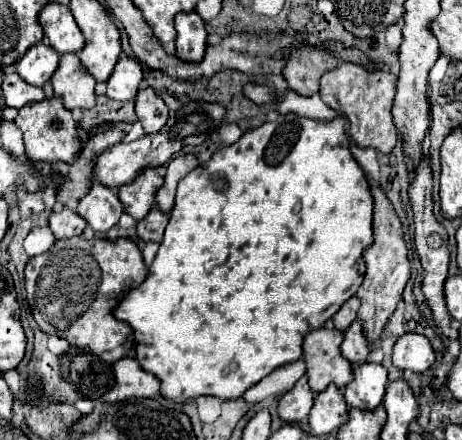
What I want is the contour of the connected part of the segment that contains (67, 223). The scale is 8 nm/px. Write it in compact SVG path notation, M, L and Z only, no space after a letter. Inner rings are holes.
M67 207L53 211L49 217L49 227L55 239L71 239L73 241L57 241L47 253L33 257L25 267L25 291L31 313L39 325L39 329L47 335L63 337L85 353L99 357L105 363L119 361L131 355L127 347L133 329L127 323L121 323L113 317L113 309L119 301L137 285L141 285L147 277L147 267L143 263L143 255L131 239L85 239L83 217Z

